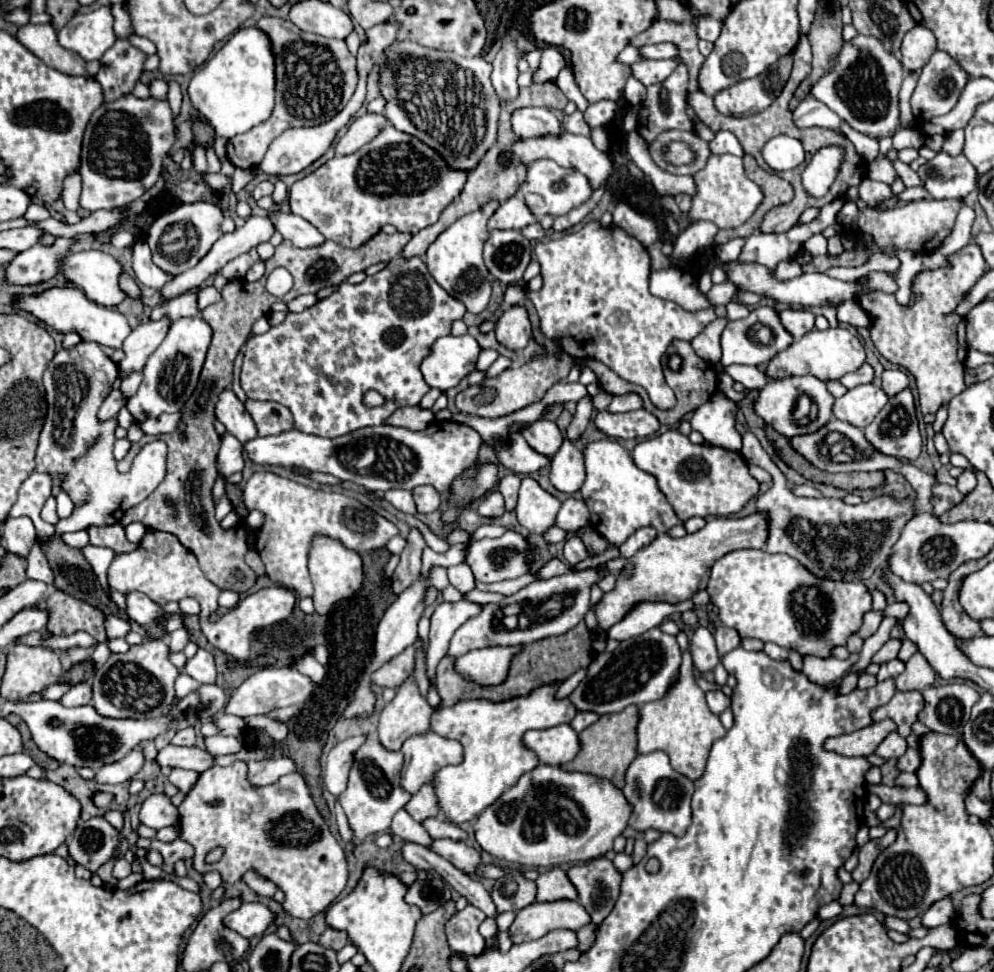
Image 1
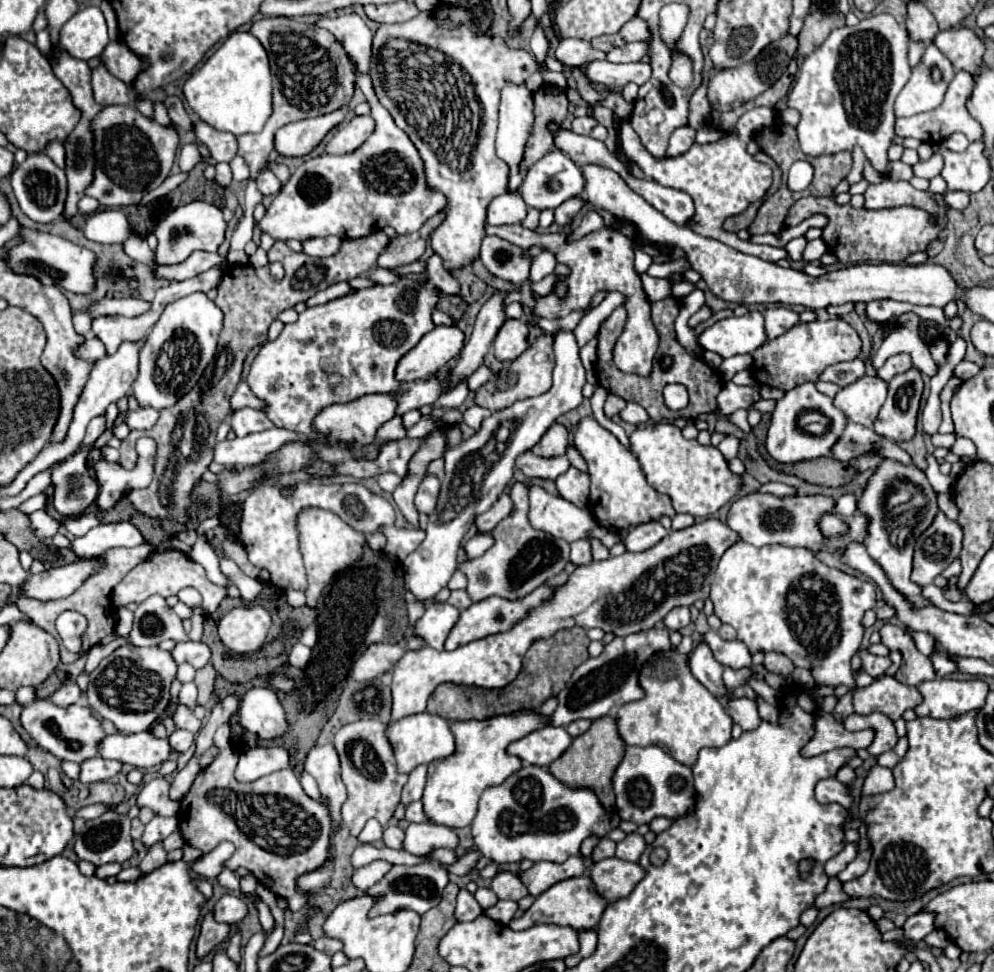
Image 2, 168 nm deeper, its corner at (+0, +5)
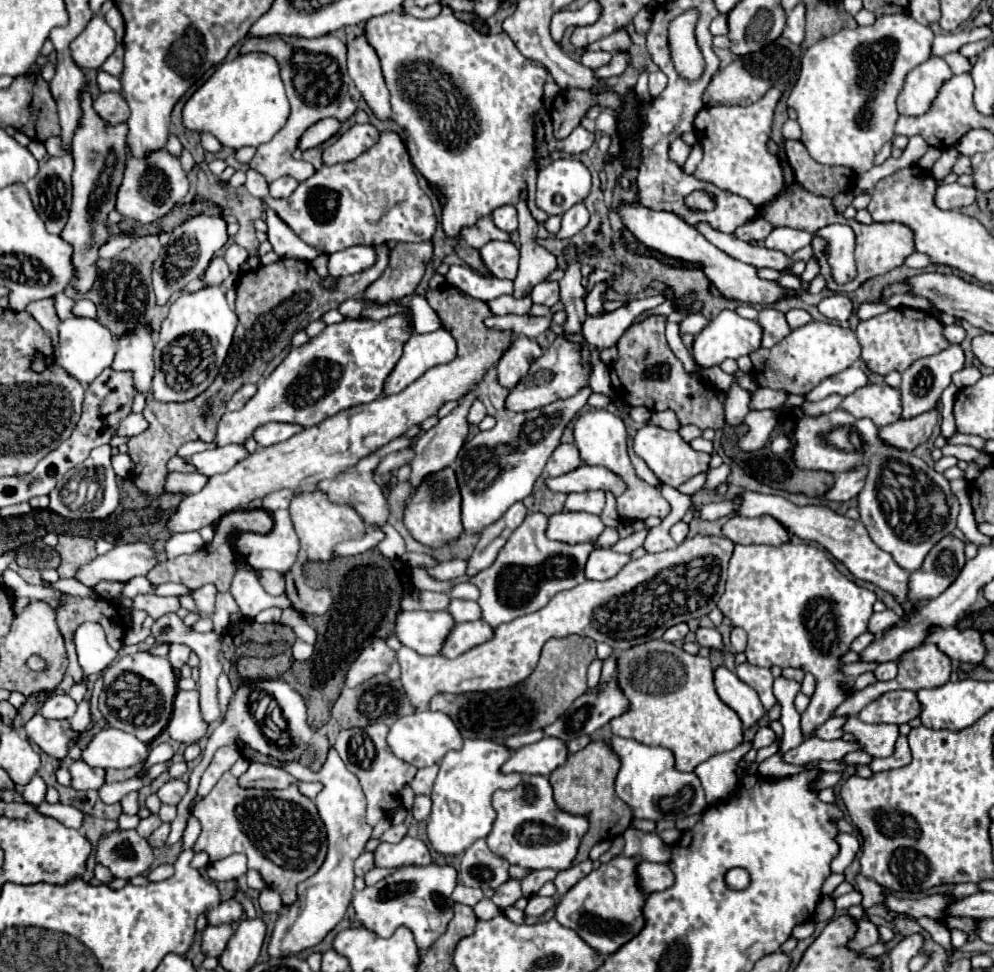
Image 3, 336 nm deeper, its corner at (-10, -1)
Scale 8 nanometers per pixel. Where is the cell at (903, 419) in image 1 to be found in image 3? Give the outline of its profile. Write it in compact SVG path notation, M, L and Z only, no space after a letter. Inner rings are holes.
M952 344L950 348L946 348L934 356L912 362L912 366L908 366L908 370L902 372L902 386L900 386L902 408L904 408L902 418L912 418L912 416L918 416L918 414L934 408L936 402L940 400L942 390L950 384L952 374L962 370L962 366L964 366L964 352L958 344Z

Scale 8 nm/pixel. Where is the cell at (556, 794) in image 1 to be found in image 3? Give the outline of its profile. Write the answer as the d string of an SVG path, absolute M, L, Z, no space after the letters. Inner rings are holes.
M524 776L514 790L498 790L492 804L498 816L486 842L494 854L506 858L510 864L520 864L532 870L566 870L572 866L580 840L588 830L588 820L558 810L546 776Z

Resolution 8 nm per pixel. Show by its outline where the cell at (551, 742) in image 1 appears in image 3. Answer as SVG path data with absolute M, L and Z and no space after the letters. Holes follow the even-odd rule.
M542 738L540 742L526 744L518 750L512 752L512 756L502 764L500 772L510 774L542 774L548 776L552 774L558 766L566 764L568 760L568 750L566 744L560 742L558 738Z

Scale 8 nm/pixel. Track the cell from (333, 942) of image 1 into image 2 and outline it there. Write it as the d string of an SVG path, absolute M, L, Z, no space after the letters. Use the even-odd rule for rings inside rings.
M322 936L322 938L314 940L312 946L318 948L318 950L322 950L322 952L326 952L326 954L330 954L330 956L332 956L334 952L342 950L342 942L340 942L340 940L334 940L334 938L328 938L328 936Z

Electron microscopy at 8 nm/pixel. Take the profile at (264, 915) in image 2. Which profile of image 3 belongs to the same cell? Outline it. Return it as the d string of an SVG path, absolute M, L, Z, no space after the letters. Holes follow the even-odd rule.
M264 890L260 894L260 908L264 912L278 912L282 908L282 900L280 900L280 894L276 894L274 890Z

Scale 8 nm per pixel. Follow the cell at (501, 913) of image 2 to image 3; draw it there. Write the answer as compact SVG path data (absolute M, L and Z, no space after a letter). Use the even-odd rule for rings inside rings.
M532 896L530 902L528 902L528 906L526 906L526 910L524 910L524 914L528 914L528 916L542 916L548 910L556 908L558 902L560 902L560 896L548 896L548 898L544 898L544 896Z

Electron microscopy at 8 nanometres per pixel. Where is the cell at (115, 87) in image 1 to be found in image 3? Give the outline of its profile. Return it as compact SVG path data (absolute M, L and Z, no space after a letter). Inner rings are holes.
M106 92L106 94L100 94L96 100L94 100L94 110L96 114L100 114L100 118L104 118L104 122L108 122L110 126L116 126L116 124L122 124L128 120L128 104L126 100L120 96L120 92Z

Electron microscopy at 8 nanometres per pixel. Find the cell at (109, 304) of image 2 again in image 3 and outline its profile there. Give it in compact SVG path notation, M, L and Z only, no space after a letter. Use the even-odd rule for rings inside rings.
M76 300L72 306L72 314L82 318L96 318L96 306L90 300Z

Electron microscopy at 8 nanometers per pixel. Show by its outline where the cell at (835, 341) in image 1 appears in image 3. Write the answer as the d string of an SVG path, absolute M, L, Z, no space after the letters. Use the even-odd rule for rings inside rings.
M808 322L792 330L784 340L772 348L760 348L750 354L752 378L762 388L784 388L790 394L806 394L824 378L830 378L860 358L860 344L856 332L832 322Z

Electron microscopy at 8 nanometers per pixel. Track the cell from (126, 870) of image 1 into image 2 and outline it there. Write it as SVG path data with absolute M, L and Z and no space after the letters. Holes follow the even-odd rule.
M118 862L104 864L104 866L98 866L96 868L96 876L98 878L110 878L110 876L116 876L120 870L122 870L122 864L118 864Z

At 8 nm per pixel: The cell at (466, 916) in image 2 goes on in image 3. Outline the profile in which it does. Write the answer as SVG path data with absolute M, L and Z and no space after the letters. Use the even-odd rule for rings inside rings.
M458 884L454 894L452 894L452 900L454 902L462 902L462 904L470 904L470 906L476 906L480 900L482 900L482 890L480 888L468 888L464 884Z

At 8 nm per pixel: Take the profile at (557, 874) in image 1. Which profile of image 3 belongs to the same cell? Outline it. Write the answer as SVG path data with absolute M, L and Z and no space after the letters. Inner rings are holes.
M584 860L584 862L580 862L580 864L576 864L576 866L568 868L568 870L558 872L558 876L556 876L556 880L554 880L558 894L564 896L576 882L580 882L580 880L582 880L584 876L588 876L590 872L592 872L592 860Z

